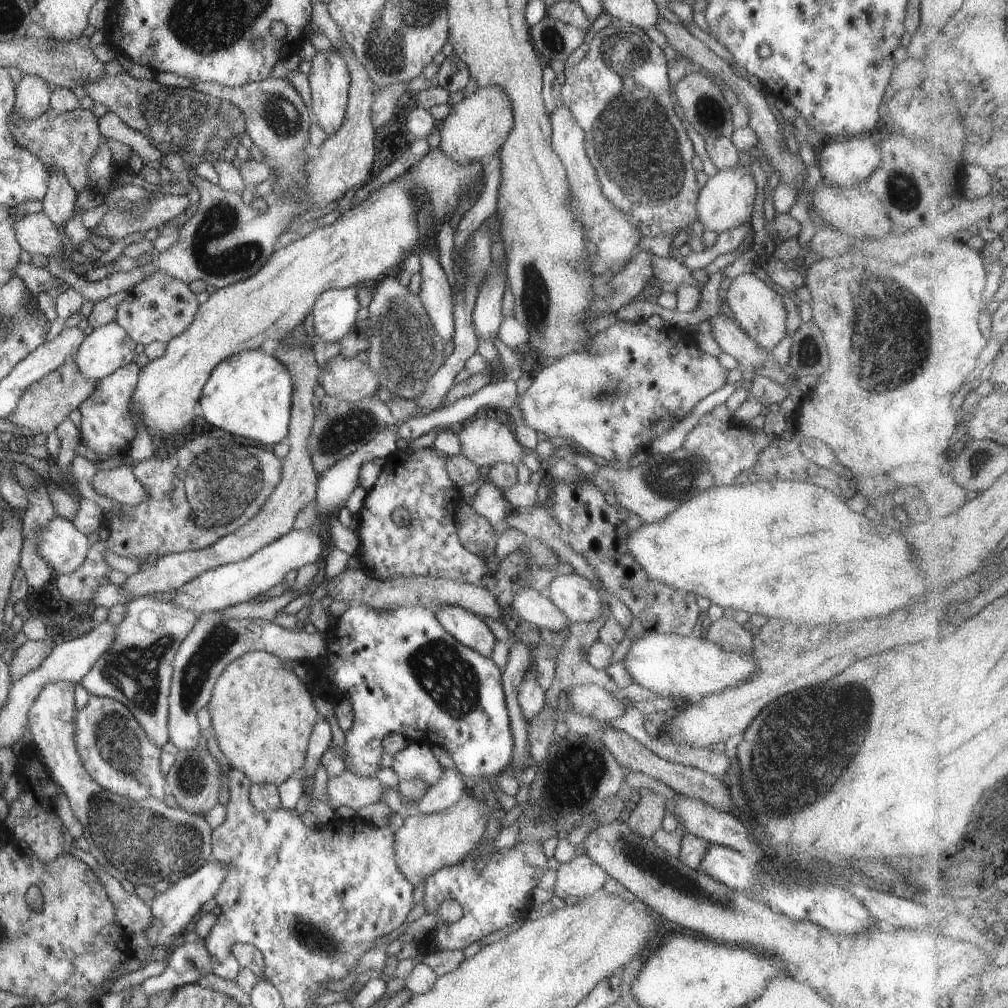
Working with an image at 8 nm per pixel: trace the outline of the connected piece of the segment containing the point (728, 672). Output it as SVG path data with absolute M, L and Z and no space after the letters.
M645 629L624 657L626 671L636 684L656 695L680 697L689 702L722 693L726 688L748 681L757 671L757 660L721 648L707 639L658 633Z

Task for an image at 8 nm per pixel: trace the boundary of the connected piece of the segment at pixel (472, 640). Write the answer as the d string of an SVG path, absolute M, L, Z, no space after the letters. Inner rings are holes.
M442 606L436 610L435 616L460 644L482 656L492 656L496 638L482 617L458 606Z

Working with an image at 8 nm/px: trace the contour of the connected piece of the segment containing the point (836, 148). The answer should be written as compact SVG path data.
M869 134L824 144L816 158L825 183L838 188L864 183L881 162L880 149Z

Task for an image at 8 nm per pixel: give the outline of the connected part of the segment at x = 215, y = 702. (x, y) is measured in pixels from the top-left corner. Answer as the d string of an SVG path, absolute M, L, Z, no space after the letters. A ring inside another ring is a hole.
M248 651L242 656L235 658L228 666L222 671L222 674L218 677L218 680L213 688L213 695L209 704L206 706L211 714L212 724L210 731L216 734L216 740L218 740L218 746L222 751L222 754L229 760L231 767L236 770L240 770L242 774L246 775L246 778L252 782L252 784L264 784L270 783L274 786L280 786L283 782L286 782L290 775L296 770L300 770L304 766L306 760L308 741L312 736L312 730L317 723L317 719L320 714L317 712L310 690L306 687L306 684L302 682L296 673L287 665L286 661L282 661L275 654L266 651Z

